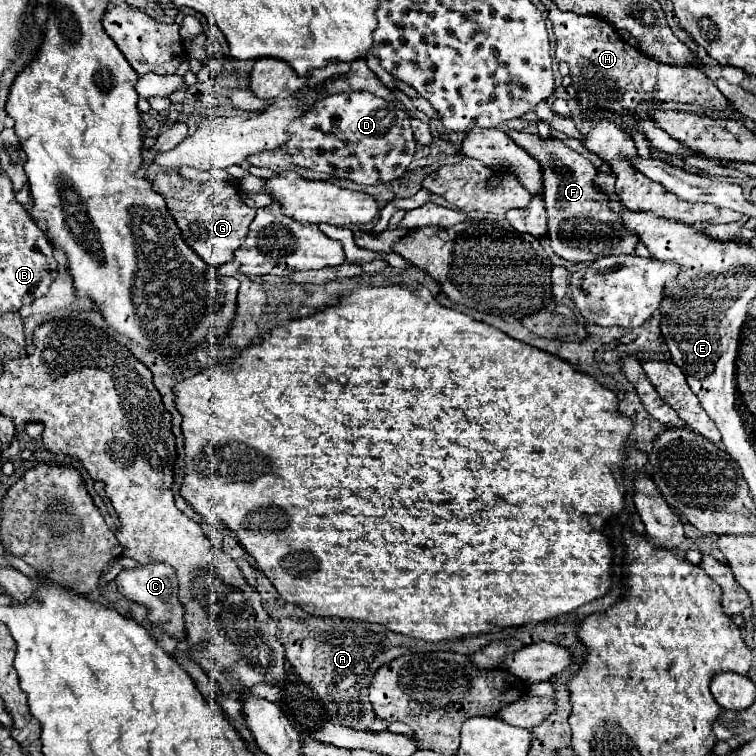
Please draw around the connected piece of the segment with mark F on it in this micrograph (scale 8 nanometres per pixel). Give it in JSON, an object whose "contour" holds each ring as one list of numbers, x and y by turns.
{"contour":[[510,131,508,135,520,147,524,147,532,157,536,157,544,167,548,239,556,255,572,263,592,263,608,255,634,253,638,245,636,235,626,233,620,217,608,209,608,195,594,189,596,169,586,157,582,157,580,153,576,153,558,139,542,141,538,135,518,133,518,131]]}

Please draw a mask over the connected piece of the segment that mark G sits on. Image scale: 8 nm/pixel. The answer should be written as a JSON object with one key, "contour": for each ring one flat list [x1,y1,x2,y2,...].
{"contour":[[164,171,154,177,152,189,166,199,166,207,172,211,184,241,196,251,196,255,200,255,200,259,210,267,220,267,232,261,234,251,244,243,248,225,256,215,256,209,240,201,240,187,234,181,192,183,182,179,176,171]]}

